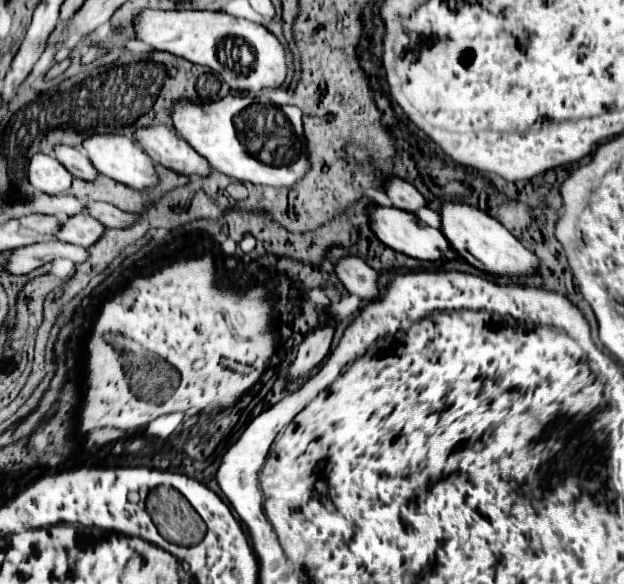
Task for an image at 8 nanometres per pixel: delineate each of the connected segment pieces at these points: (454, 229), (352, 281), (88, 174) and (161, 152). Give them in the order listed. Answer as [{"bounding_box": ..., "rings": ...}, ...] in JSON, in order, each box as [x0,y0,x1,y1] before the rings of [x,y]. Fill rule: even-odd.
[{"bounding_box":[440,201,538,277],"rings":[[[442,201],[440,225],[450,249],[480,271],[492,275],[518,277],[518,275],[534,275],[538,269],[538,257],[532,251],[528,251],[502,223],[498,223],[494,217],[486,215],[484,211],[468,203]]]},{"bounding_box":[334,257,378,301],"rings":[[[342,257],[336,265],[334,271],[342,285],[352,293],[358,295],[362,301],[372,301],[378,299],[378,273],[368,267],[360,257]]]},{"bounding_box":[54,147,96,181],"rings":[[[54,147],[56,159],[74,175],[84,181],[92,181],[96,177],[94,165],[86,159],[86,155],[76,147]]]},{"bounding_box":[132,125,210,177],"rings":[[[166,125],[138,127],[132,137],[146,151],[146,155],[150,155],[150,159],[162,167],[168,167],[182,175],[202,177],[210,173],[208,161]]]}]

